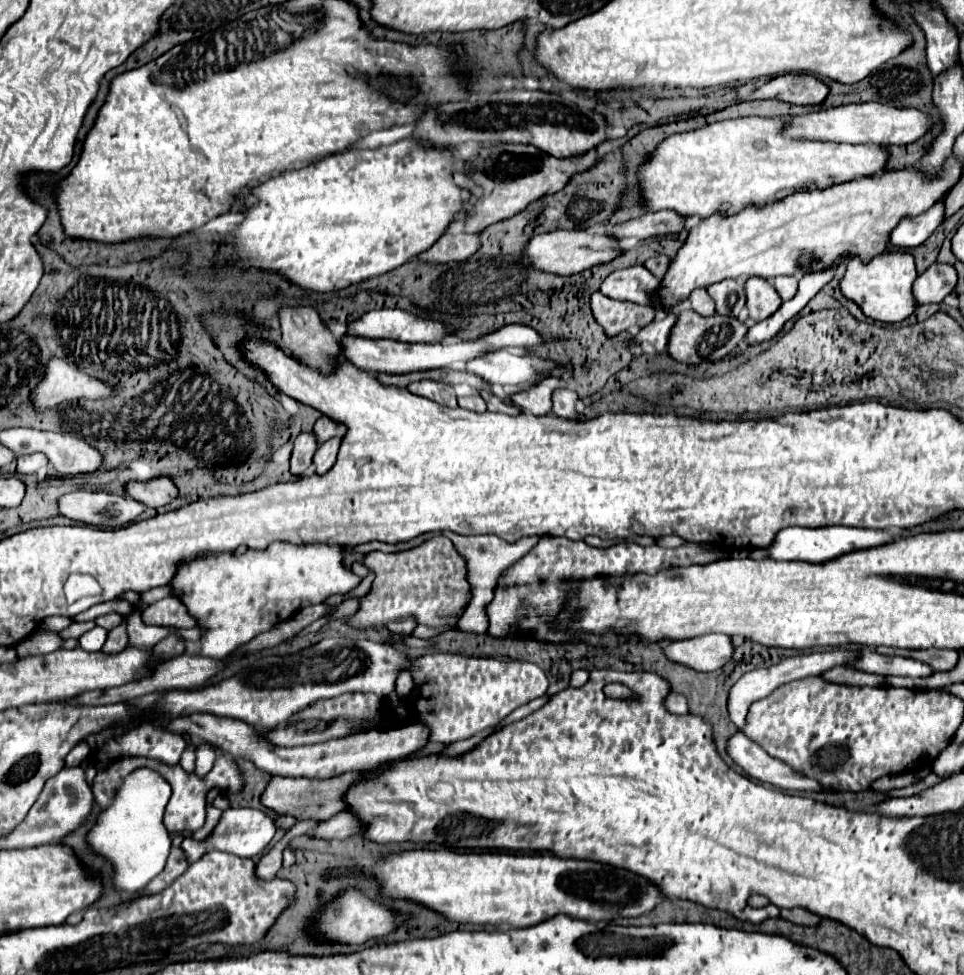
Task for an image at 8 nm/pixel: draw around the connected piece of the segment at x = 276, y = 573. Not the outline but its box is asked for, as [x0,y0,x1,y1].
[173,541,359,659]

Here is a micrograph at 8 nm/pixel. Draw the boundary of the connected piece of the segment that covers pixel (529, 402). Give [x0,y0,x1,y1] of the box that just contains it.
[511,377,567,416]

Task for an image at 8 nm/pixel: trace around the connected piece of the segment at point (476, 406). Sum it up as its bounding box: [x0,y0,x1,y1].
[459,393,487,413]

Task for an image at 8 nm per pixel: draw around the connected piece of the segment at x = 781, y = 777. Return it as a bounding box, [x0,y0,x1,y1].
[727,733,823,791]

